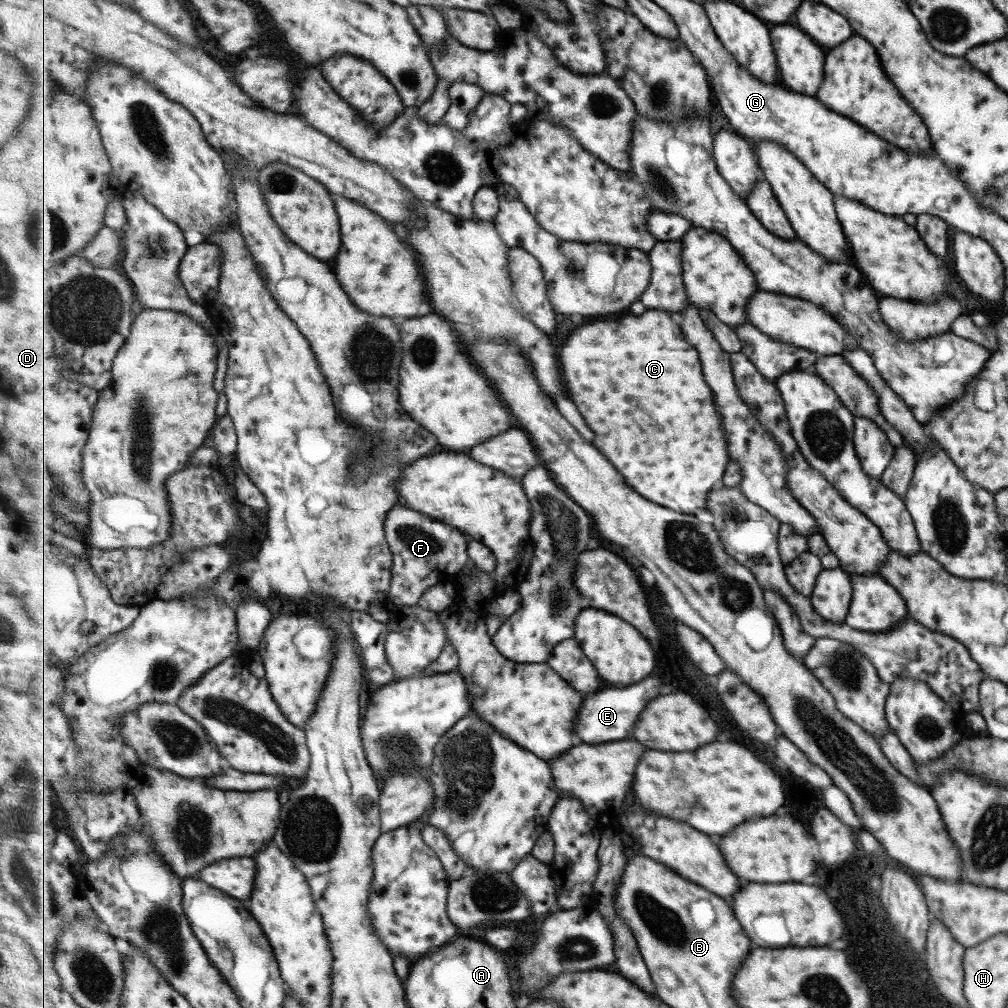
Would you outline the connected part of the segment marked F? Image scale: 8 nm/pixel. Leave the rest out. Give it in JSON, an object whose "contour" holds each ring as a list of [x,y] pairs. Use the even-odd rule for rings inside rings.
{"contour":[[[397,505],[385,520],[385,532],[394,554],[389,598],[395,607],[415,606],[422,602],[422,594],[444,580],[451,580],[472,559],[468,555],[468,537],[456,526],[438,522],[431,517]]]}

